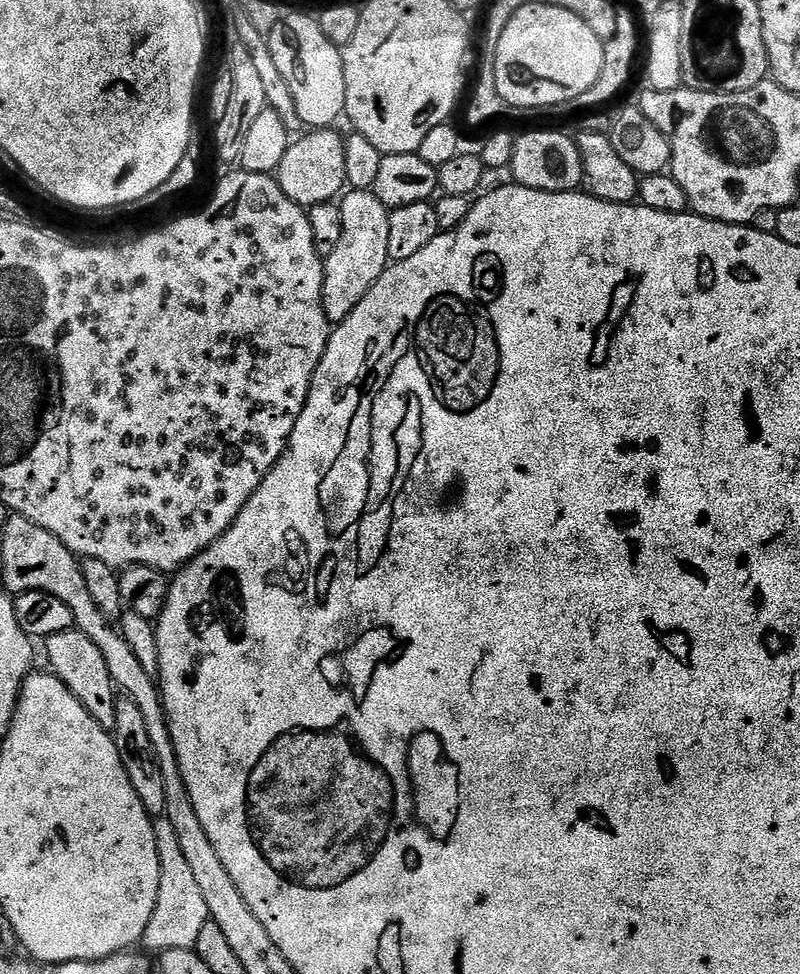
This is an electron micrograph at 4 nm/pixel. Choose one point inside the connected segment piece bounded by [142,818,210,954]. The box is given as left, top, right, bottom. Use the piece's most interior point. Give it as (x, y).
(180, 913)

